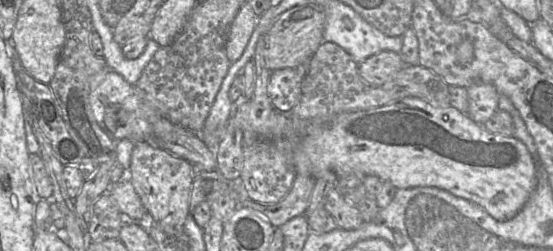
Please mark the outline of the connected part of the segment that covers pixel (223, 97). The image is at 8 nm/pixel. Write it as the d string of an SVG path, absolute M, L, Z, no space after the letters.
M246 49L237 61L231 63L211 107L209 116L205 121L202 131L200 132L202 141L215 155L216 160L220 143L225 136L228 120L233 113L234 105L229 98L229 91L236 75L247 63L245 59L242 59L245 51Z

